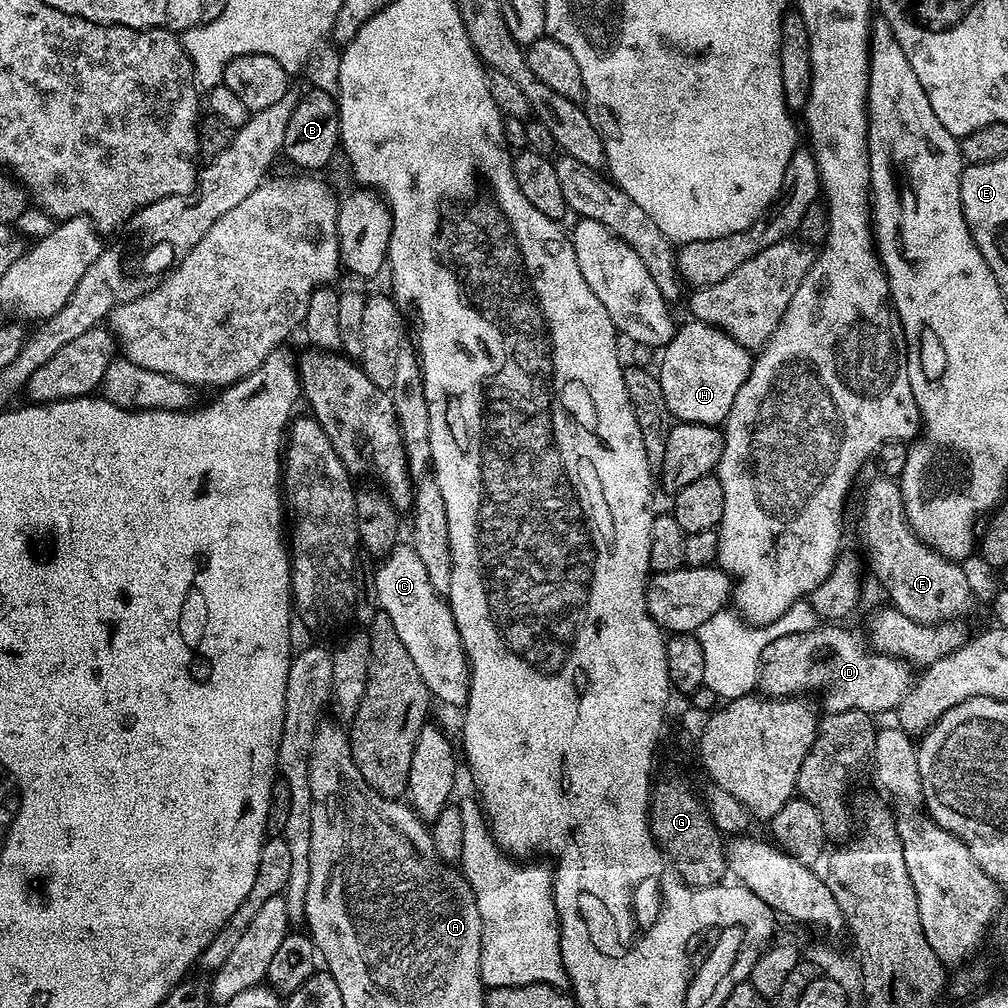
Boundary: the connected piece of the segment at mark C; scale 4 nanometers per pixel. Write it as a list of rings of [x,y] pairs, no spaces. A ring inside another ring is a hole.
[[[400,542],[391,548],[388,555],[379,561],[374,568],[376,589],[378,590],[379,611],[384,612],[390,622],[394,622],[394,631],[402,638],[402,646],[410,653],[418,674],[422,674],[422,682],[426,682],[429,697],[441,700],[444,704],[463,706],[468,702],[468,660],[464,657],[464,647],[454,622],[454,614],[448,608],[448,601],[443,595],[437,594],[430,586],[430,574],[426,574],[426,566],[418,558],[411,543]]]

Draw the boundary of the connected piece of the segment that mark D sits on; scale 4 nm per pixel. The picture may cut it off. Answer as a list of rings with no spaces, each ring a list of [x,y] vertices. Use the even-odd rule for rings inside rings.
[[[832,622],[774,641],[770,655],[760,665],[759,691],[768,698],[796,698],[804,694],[800,692],[817,688],[824,695],[825,713],[862,710],[877,714],[899,708],[912,689],[913,669],[897,657],[877,652],[867,643],[860,644],[854,633],[842,627]],[[823,652],[828,652],[828,657],[820,660]]]

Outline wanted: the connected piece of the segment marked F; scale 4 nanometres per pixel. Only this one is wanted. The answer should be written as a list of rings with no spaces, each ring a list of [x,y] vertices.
[[[877,475],[877,480],[864,492],[864,544],[872,559],[872,572],[876,580],[888,591],[891,607],[906,618],[914,618],[916,624],[946,624],[959,621],[972,608],[972,584],[964,573],[963,563],[947,560],[929,544],[923,544],[914,533],[906,518],[900,485],[891,476]]]

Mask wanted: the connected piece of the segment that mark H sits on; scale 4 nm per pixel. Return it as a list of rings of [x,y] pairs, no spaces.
[[[688,320],[677,329],[675,338],[661,351],[657,380],[673,419],[686,423],[718,426],[727,419],[730,406],[752,369],[751,351],[724,331],[700,320]]]

